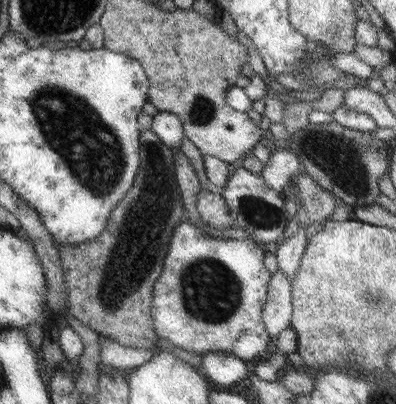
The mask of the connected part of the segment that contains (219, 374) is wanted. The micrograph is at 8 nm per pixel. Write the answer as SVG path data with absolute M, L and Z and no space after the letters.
M206 353L203 355L199 371L210 382L232 386L248 378L249 372L244 361L233 354Z

